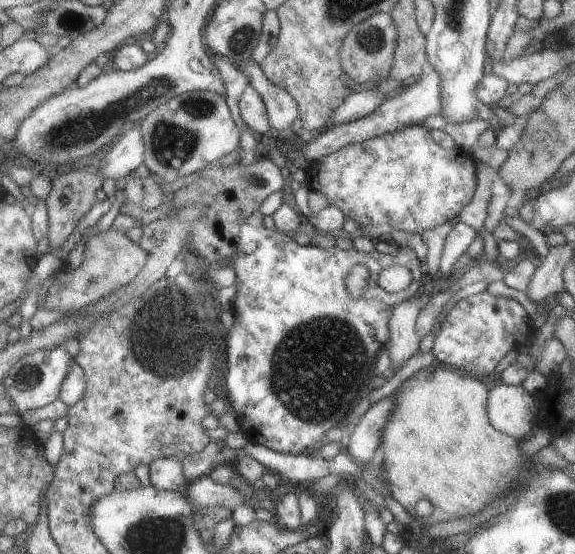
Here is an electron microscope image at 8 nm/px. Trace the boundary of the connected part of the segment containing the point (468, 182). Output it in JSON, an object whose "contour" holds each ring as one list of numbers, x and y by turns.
{"contour":[[422,125,404,127,394,133,386,133,382,137,372,137,364,141,346,143,334,153,320,157,306,165,306,185,310,191,322,193,328,205,338,207,344,217,352,217,362,225,360,235,376,241,390,227,396,227,404,233,418,233,426,229,434,229,446,221,458,217,464,205,470,203,476,191,476,165,470,151,462,147,442,147,430,139,430,129]]}

